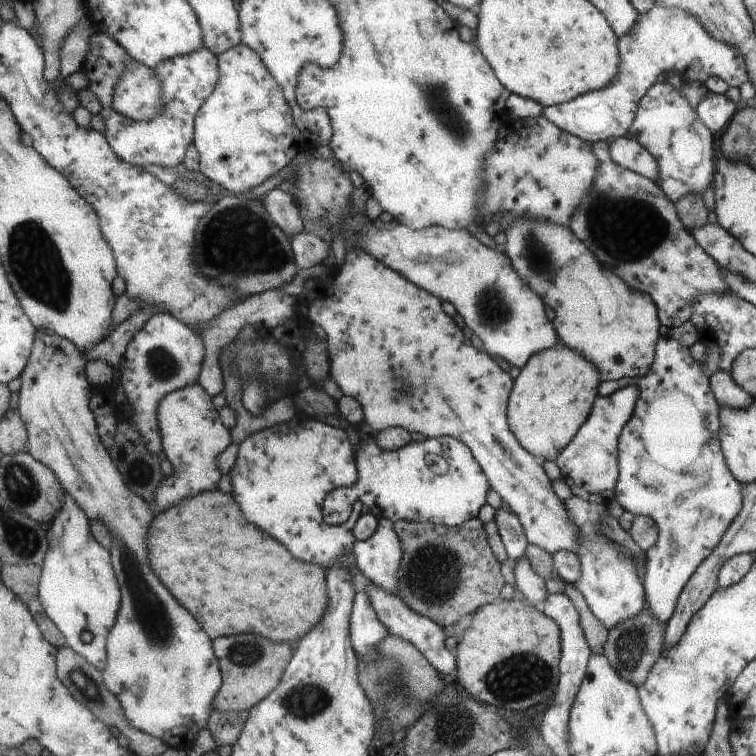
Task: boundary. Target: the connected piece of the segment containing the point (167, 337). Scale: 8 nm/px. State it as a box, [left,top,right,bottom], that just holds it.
[120,313,207,460]

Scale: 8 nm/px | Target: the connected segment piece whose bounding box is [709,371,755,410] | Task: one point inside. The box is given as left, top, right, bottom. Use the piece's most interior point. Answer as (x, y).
(726, 392)

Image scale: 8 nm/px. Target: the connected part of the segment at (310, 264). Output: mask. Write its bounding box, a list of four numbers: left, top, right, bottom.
[291,229,332,269]

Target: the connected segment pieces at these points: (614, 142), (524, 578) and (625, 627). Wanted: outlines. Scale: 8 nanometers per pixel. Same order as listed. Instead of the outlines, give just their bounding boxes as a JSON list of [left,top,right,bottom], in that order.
[[607,137,658,180],[512,555,549,604],[603,602,666,687]]

